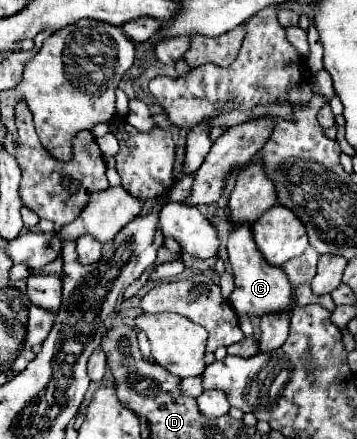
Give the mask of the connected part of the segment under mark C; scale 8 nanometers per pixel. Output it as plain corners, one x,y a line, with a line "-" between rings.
237,225
231,231
227,241
227,253
235,277
235,289
229,297
229,303
233,305
235,313
265,315
291,311
291,283
287,275
281,271
281,267
271,267
267,261
263,261
263,255
259,255
259,247
255,247
255,241
251,239
249,225

